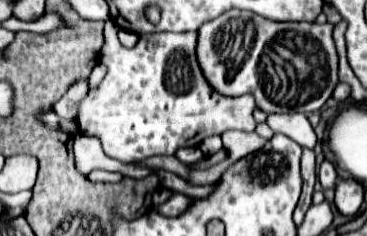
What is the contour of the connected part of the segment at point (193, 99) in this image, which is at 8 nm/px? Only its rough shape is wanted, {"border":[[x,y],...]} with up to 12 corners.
{"border":[[105,21],[103,83],[79,129],[123,163],[253,131],[255,99],[215,93],[197,31],[127,49]]}

